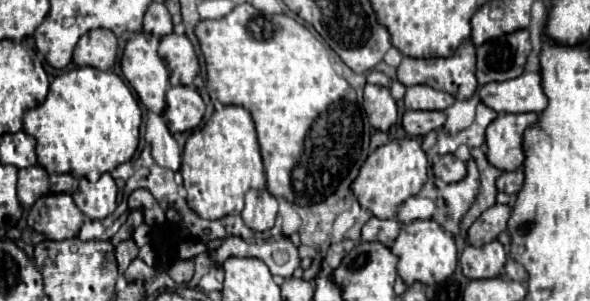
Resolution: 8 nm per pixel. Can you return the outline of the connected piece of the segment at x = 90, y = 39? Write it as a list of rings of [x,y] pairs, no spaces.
[[[96,28],[78,40],[74,50],[74,64],[108,70],[116,62],[116,54],[118,54],[116,36],[106,28]]]

